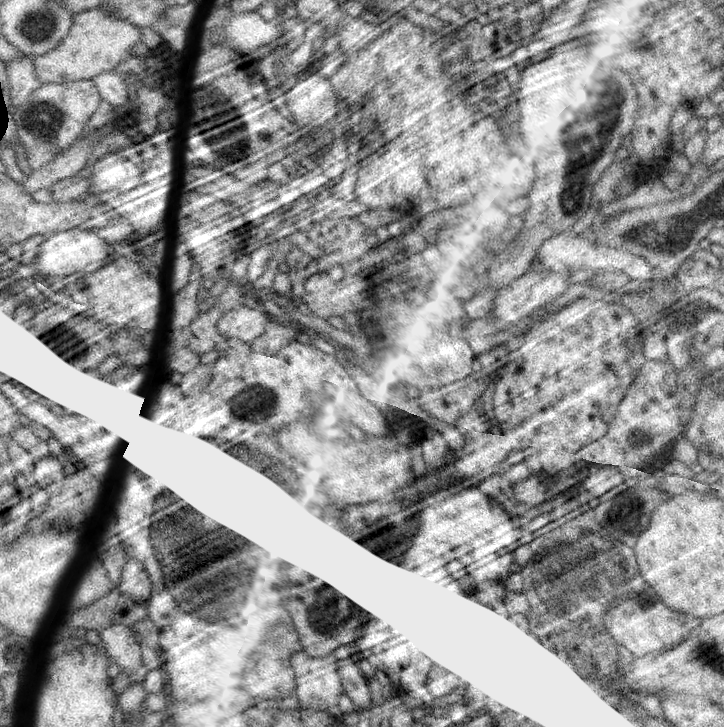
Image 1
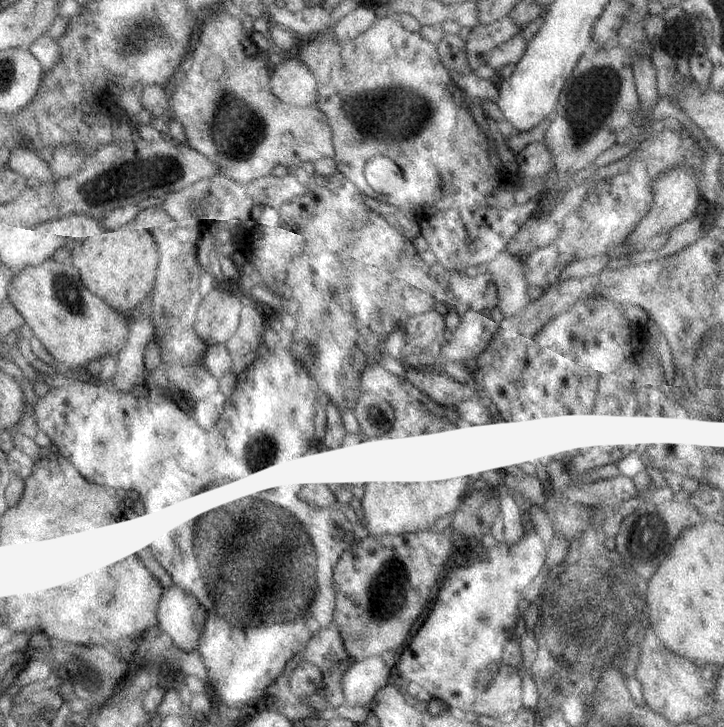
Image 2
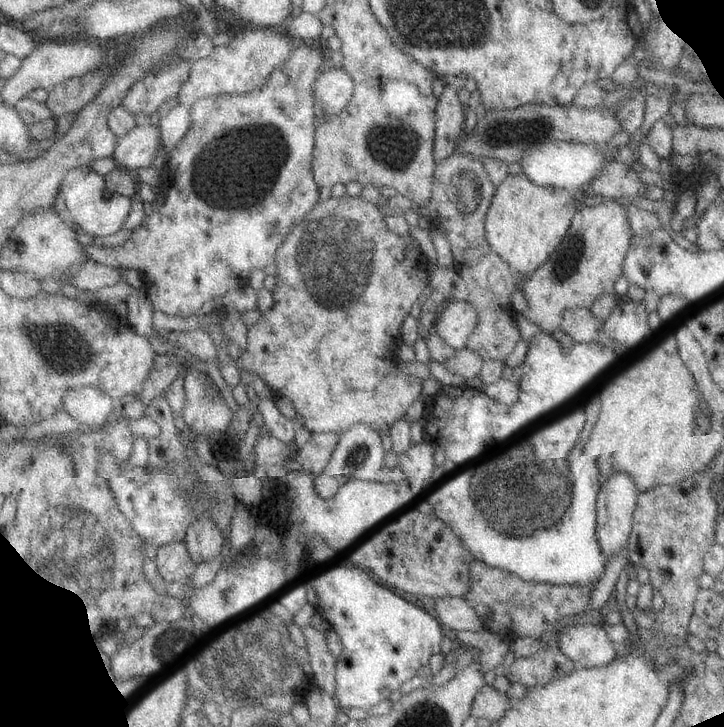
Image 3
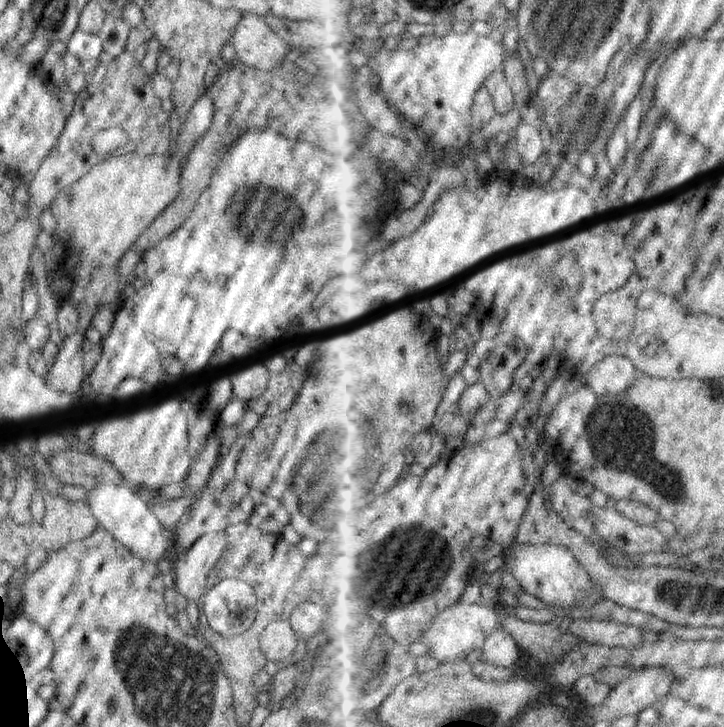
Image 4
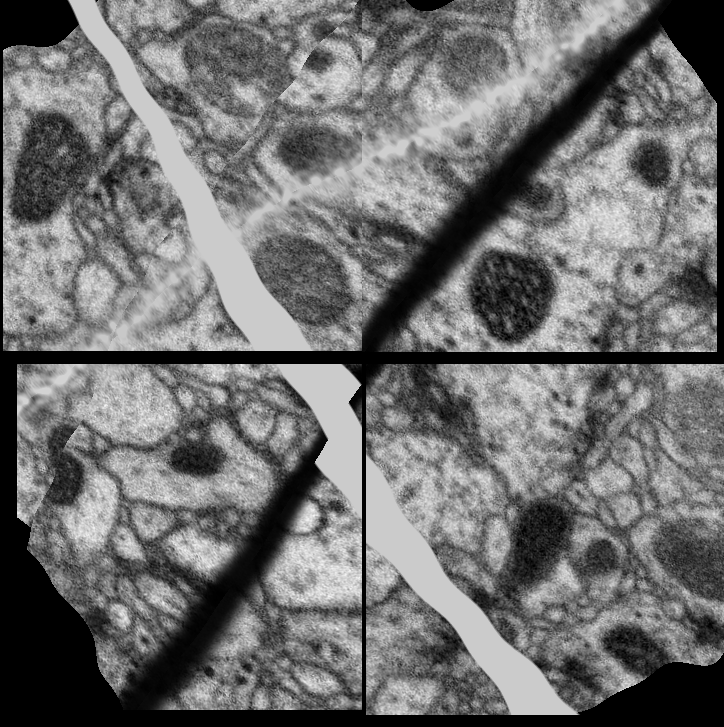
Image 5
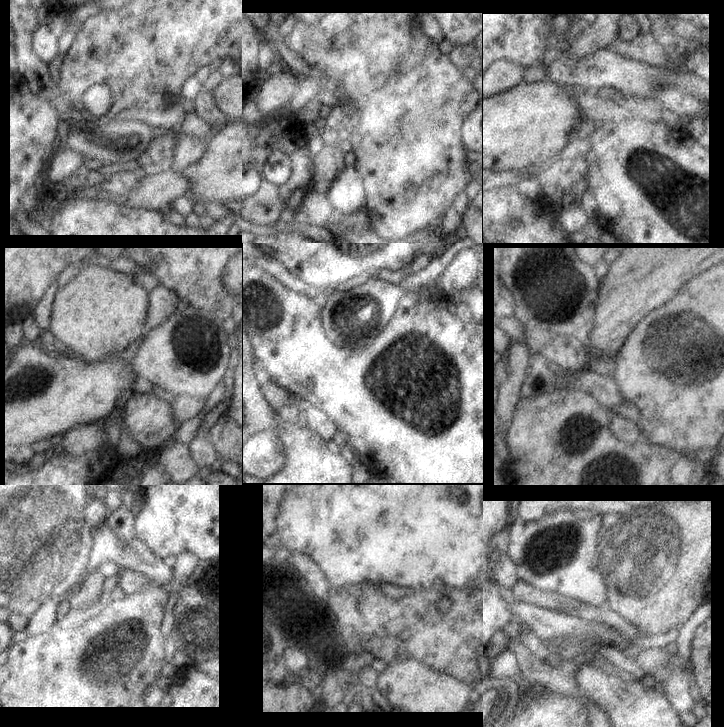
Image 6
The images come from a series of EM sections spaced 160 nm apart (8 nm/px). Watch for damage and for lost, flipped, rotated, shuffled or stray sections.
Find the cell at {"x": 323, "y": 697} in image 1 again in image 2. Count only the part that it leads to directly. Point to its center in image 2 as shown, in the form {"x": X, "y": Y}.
{"x": 364, "y": 676}

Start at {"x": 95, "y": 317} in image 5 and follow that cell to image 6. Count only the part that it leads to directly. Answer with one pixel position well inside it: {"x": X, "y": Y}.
{"x": 347, "y": 194}

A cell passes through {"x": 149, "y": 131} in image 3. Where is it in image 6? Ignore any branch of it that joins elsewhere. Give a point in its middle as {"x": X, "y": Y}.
{"x": 560, "y": 552}

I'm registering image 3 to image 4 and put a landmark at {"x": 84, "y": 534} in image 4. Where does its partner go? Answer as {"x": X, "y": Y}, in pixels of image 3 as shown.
{"x": 561, "y": 122}

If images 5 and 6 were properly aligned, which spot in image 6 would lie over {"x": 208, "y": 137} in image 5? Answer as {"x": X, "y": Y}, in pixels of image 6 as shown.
{"x": 694, "y": 606}

